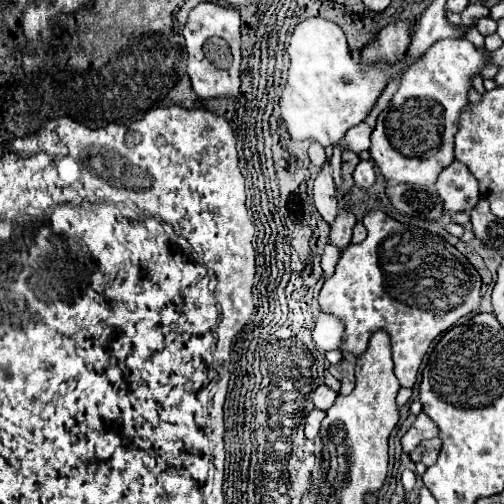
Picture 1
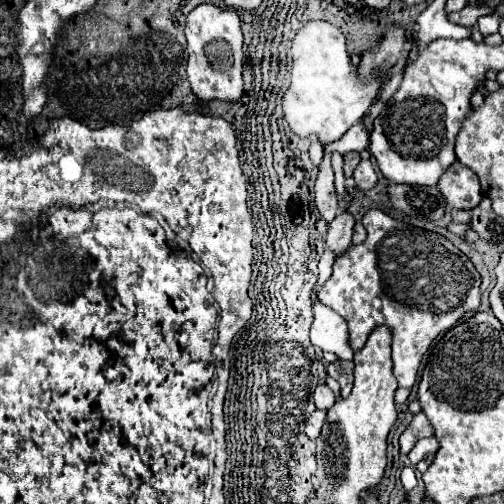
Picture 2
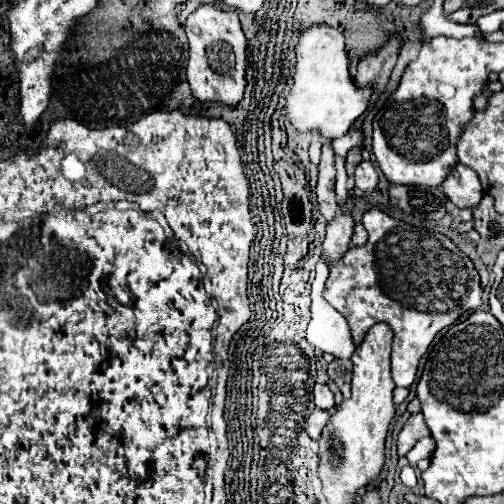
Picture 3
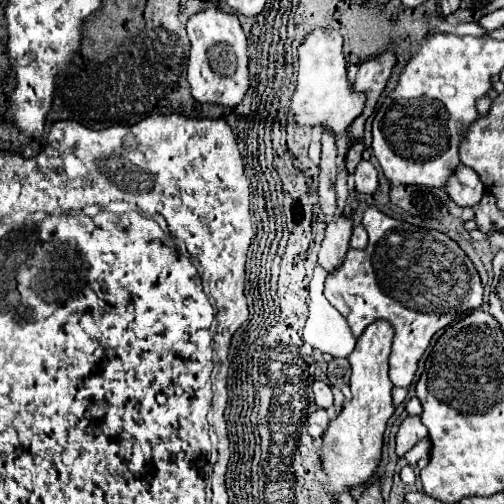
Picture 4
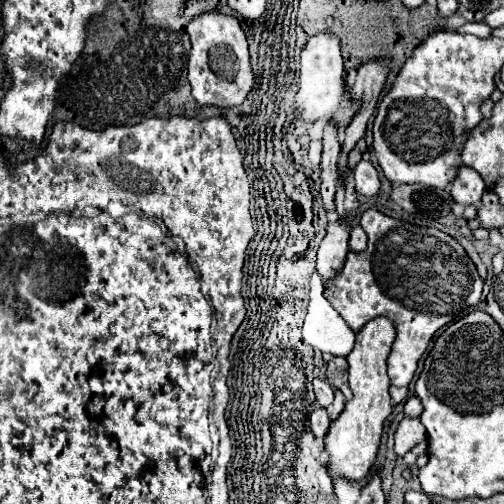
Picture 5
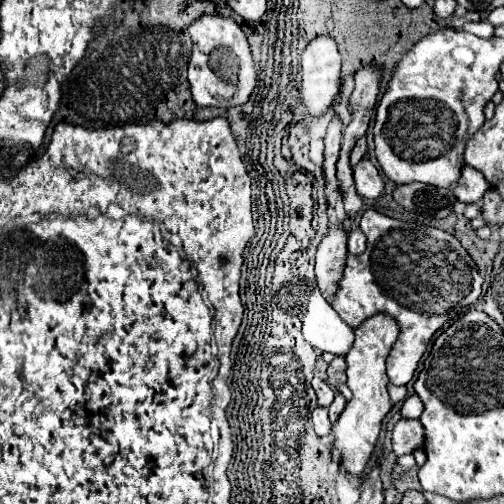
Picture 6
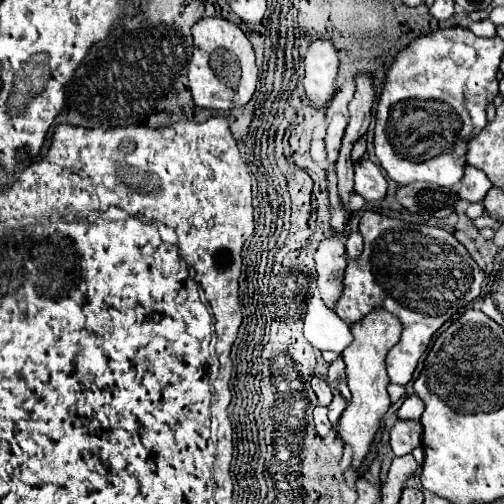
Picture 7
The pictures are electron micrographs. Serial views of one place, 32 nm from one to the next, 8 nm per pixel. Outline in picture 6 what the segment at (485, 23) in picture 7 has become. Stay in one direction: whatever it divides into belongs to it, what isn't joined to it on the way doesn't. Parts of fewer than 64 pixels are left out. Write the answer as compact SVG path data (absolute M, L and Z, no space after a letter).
M480 20L480 22L472 22L472 24L464 24L466 32L472 32L480 38L492 38L494 36L494 26L488 20Z

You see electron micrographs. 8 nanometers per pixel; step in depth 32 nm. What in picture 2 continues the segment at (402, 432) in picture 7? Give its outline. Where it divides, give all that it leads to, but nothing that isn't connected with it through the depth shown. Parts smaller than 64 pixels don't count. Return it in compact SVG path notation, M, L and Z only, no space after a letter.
M420 412L412 418L412 422L406 426L406 430L400 436L400 454L408 454L412 446L424 436L432 436L432 426L428 424L428 418Z

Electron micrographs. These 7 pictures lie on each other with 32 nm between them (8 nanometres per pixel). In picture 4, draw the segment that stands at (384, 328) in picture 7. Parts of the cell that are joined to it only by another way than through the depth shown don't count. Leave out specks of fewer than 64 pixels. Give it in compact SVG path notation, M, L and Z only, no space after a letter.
M374 320L356 340L354 352L348 356L350 362L350 388L352 400L344 402L342 412L330 420L322 436L322 454L324 454L324 472L330 480L330 496L338 500L342 488L360 486L362 482L374 478L376 466L382 452L382 436L386 430L388 418L394 414L392 404L392 382L388 378L388 356L394 338L394 328L388 320Z

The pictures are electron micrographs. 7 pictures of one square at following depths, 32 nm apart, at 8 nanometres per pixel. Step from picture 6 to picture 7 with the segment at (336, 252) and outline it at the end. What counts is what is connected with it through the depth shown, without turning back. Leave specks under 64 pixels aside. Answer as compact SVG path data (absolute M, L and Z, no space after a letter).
M330 236L324 242L320 242L314 258L316 258L320 298L330 310L334 310L342 294L342 280L346 270L344 244L340 242L338 236Z

